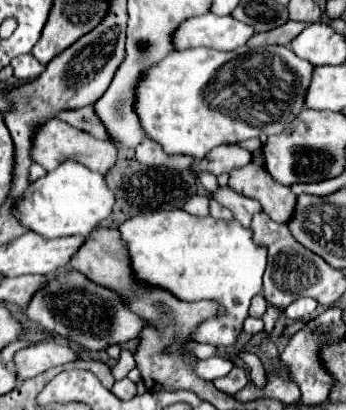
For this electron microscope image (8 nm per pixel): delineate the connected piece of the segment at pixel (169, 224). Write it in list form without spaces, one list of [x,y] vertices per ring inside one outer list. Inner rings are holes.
[[[157,209],[131,217],[121,227],[121,237],[129,243],[133,275],[147,285],[169,289],[183,301],[215,299],[223,315],[201,323],[193,333],[197,343],[233,347],[243,331],[251,299],[263,289],[267,247],[253,241],[253,231],[235,219],[219,221],[195,217],[183,209]]]

